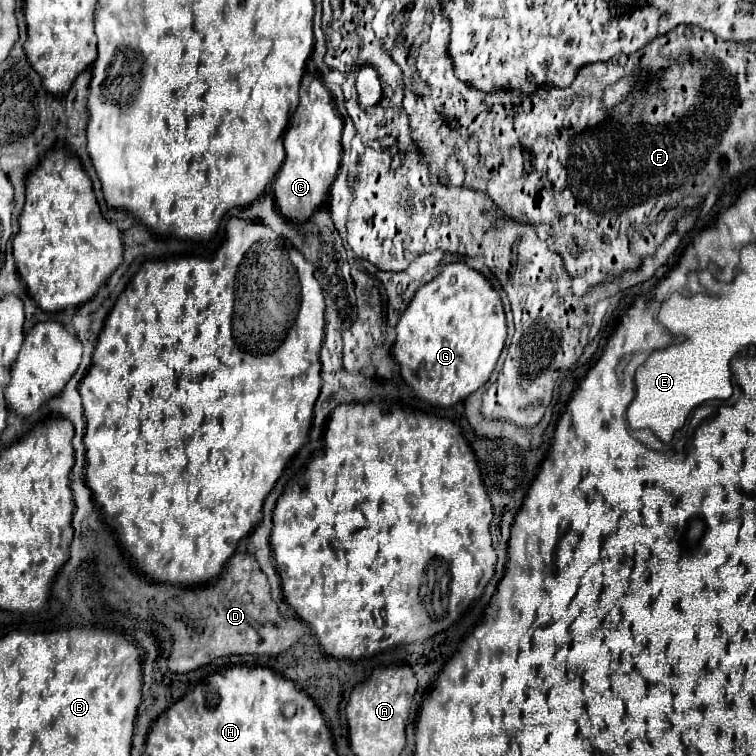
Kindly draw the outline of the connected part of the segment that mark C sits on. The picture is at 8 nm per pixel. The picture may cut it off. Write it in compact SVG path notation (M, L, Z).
M306 72L300 84L300 104L294 116L290 118L288 130L284 134L286 158L272 184L274 202L288 220L306 222L312 216L314 208L326 202L328 190L340 168L342 126L344 122L334 104L332 94L322 84L318 74Z

